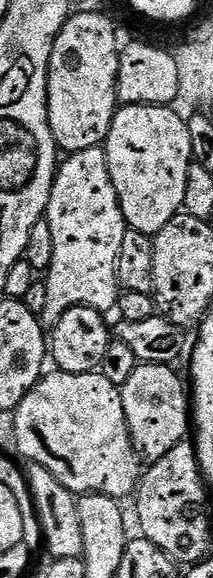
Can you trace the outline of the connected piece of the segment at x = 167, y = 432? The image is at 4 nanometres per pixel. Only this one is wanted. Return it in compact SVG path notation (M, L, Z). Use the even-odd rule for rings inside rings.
M139 363L120 387L126 426L134 451L143 462L159 461L172 447L187 440L192 425L192 405L188 400L188 389L170 365L147 365Z

